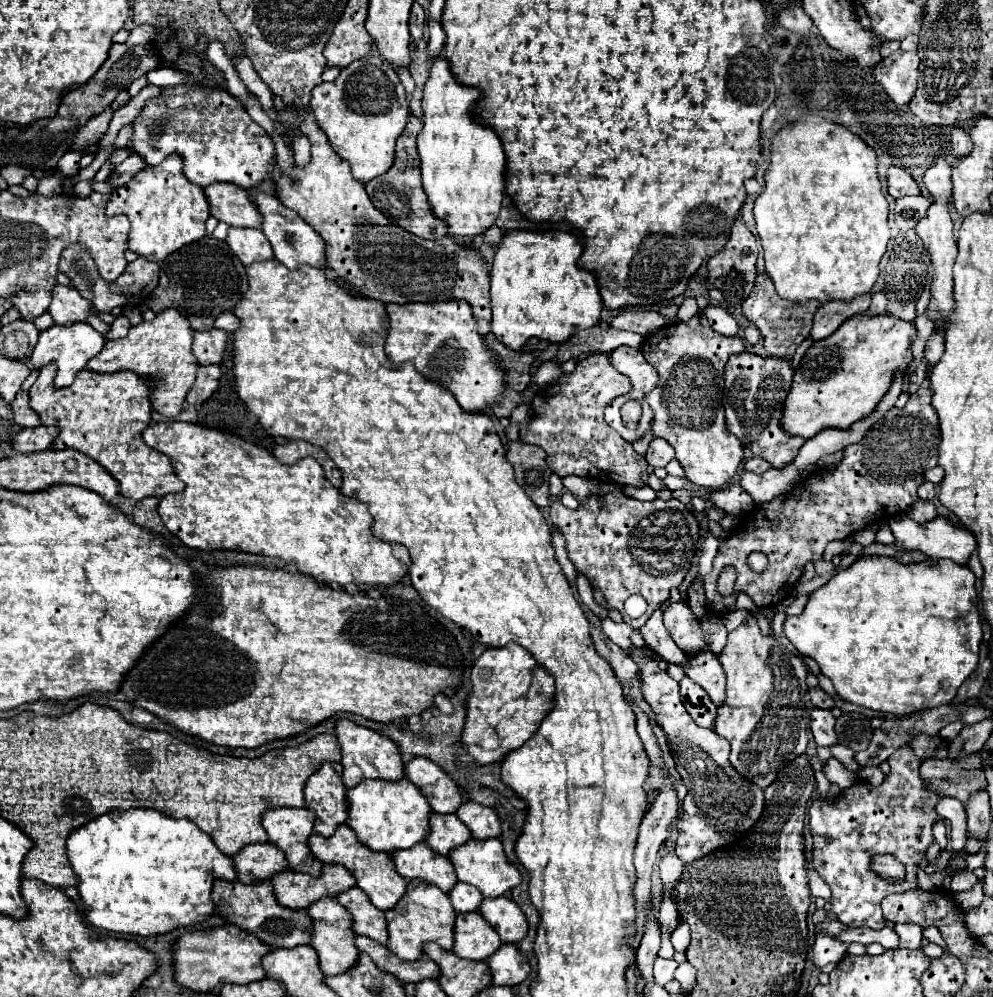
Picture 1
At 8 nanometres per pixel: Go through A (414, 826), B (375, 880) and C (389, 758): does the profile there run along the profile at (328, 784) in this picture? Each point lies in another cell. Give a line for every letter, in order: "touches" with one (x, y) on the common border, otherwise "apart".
A: touches (346, 806)
B: touches (329, 835)
C: touches (341, 775)

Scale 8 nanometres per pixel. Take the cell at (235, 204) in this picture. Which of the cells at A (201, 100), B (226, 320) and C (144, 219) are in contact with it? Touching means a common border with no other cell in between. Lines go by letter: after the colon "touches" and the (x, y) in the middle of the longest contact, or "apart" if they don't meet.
A: touches (228, 183)
B: apart
C: touches (207, 200)

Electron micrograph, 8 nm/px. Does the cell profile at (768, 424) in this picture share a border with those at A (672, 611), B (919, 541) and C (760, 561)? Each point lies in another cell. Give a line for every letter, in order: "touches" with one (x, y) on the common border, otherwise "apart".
A: apart
B: apart
C: apart

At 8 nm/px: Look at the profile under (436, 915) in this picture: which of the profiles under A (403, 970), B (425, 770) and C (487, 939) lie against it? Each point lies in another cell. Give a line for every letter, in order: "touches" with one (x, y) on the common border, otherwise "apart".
A: touches (398, 956)
B: apart
C: touches (453, 931)

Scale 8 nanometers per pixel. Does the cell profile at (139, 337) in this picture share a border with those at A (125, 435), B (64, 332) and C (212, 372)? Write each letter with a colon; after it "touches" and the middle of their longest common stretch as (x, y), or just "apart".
A: touches (114, 371)
B: touches (96, 354)
C: touches (192, 385)

